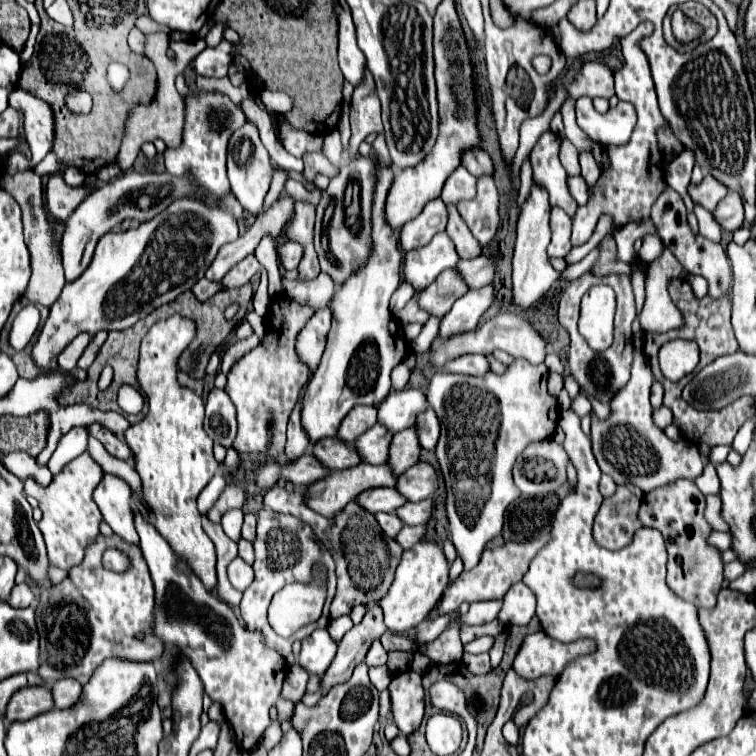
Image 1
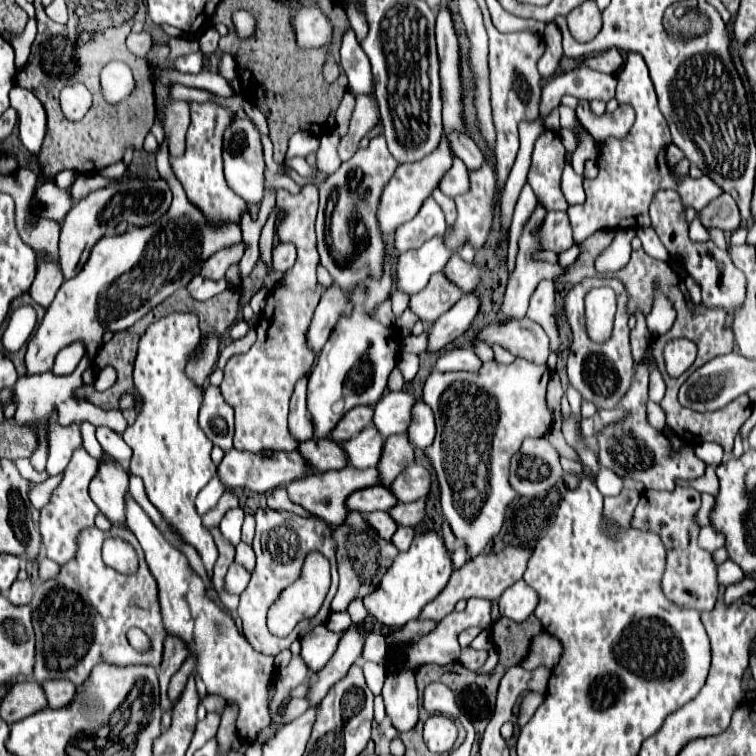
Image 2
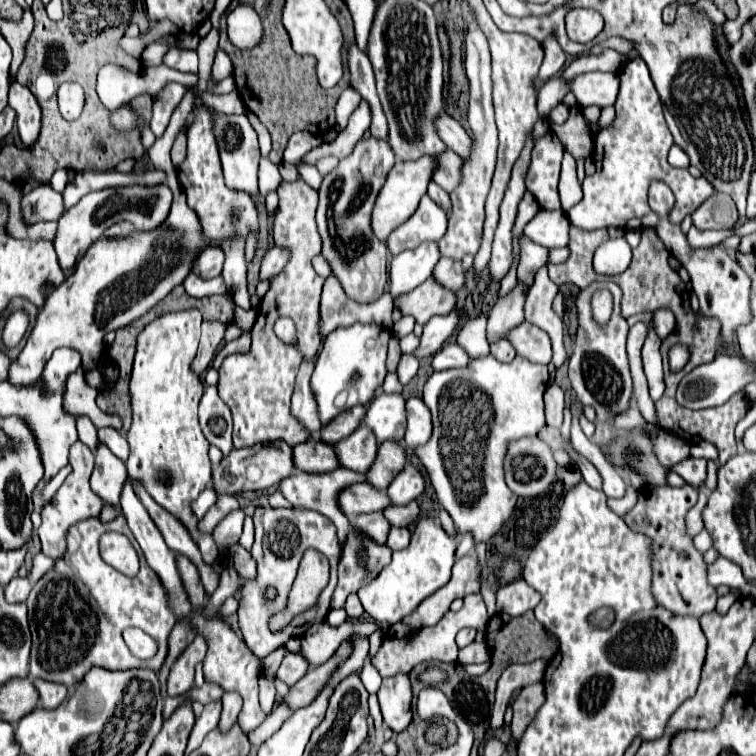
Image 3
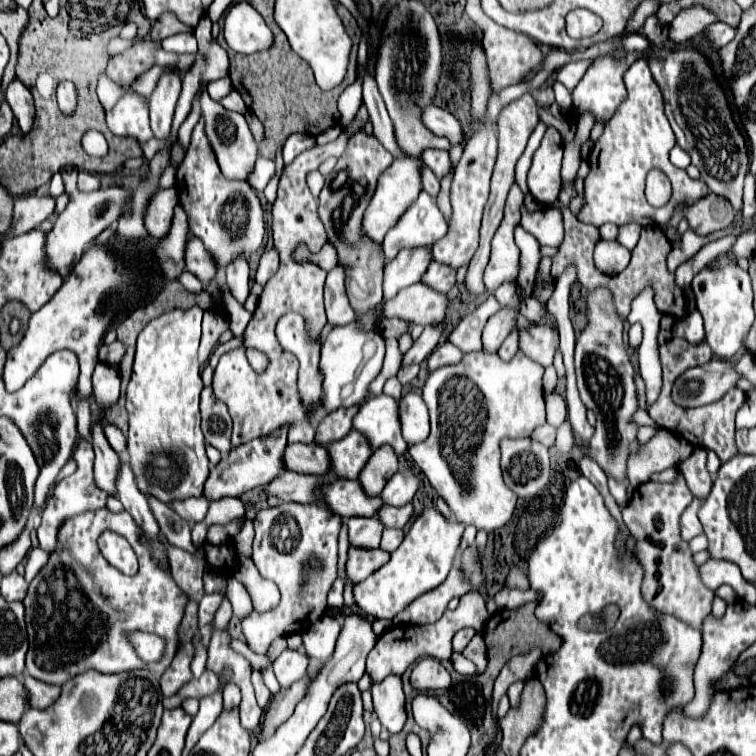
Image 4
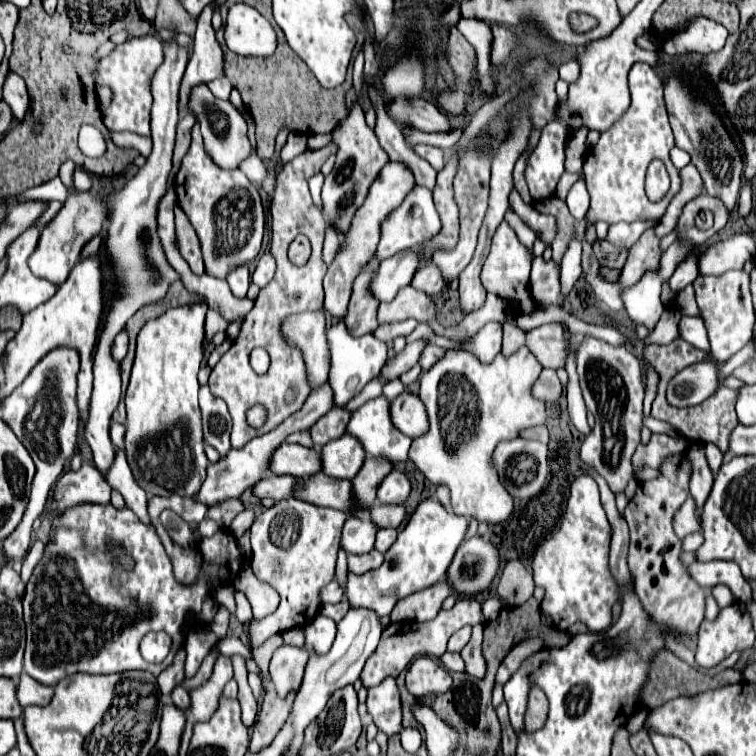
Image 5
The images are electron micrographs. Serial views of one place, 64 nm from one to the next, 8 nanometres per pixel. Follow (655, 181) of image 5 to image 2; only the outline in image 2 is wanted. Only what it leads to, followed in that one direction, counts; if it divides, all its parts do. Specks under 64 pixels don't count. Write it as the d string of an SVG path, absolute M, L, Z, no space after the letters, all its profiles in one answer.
M658 192L650 204L650 218L652 218L652 228L660 236L670 258L680 268L684 268L688 272L688 276L692 276L694 280L700 282L702 302L708 308L724 308L728 314L732 314L744 302L746 280L744 280L744 274L732 264L728 250L718 248L710 240L706 240L706 242L692 242L690 240L684 204L680 202L680 194L676 194L676 192Z

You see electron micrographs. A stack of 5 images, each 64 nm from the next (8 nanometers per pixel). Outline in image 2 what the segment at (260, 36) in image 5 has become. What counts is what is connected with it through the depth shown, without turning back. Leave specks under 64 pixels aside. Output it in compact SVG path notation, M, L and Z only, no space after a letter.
M240 10L240 12L236 12L236 14L232 16L232 20L234 20L234 24L236 24L236 32L238 32L240 38L248 38L248 36L254 32L254 18L252 18L250 12Z

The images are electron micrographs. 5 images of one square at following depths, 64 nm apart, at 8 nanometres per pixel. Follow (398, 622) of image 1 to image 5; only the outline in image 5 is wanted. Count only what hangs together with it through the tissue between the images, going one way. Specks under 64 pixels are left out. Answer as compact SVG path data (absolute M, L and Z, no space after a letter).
M428 498L418 504L410 522L400 530L396 544L386 552L386 560L380 568L370 570L362 576L348 574L348 602L354 608L374 610L378 616L390 616L396 602L440 582L452 564L458 546L464 540L468 520L446 512L438 500Z

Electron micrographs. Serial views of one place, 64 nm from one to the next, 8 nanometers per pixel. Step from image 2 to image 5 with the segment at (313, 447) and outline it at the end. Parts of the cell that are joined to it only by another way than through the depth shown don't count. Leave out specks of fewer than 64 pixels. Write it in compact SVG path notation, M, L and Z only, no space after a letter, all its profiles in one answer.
M282 444L272 456L274 474L292 474L298 478L310 478L320 472L320 450L304 448L300 444Z

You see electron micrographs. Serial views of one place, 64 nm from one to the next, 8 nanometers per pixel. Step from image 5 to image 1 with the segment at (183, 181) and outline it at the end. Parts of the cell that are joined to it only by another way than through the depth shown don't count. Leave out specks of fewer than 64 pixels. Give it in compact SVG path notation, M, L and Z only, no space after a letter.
M192 68L184 70L186 86L190 88L190 96L184 98L184 138L180 148L166 148L166 172L174 176L184 176L190 170L190 176L200 182L208 190L208 206L216 206L218 198L230 192L230 184L226 178L226 154L228 154L228 138L232 130L244 126L248 122L246 114L240 106L236 106L228 96L222 92L208 92L200 90L196 80L198 74Z

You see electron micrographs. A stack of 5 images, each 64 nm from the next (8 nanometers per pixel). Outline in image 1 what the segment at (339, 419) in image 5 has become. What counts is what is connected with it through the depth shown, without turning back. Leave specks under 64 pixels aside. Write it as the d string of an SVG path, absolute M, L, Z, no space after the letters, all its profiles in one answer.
M354 406L340 424L338 436L346 444L354 444L356 438L360 438L360 434L370 430L374 424L376 424L376 406Z

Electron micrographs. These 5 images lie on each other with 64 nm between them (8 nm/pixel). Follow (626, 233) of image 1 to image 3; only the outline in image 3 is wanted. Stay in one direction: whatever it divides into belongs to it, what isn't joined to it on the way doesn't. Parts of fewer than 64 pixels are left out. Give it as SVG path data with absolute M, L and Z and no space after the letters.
M624 236L604 242L594 254L596 274L620 274L630 264L630 244Z

